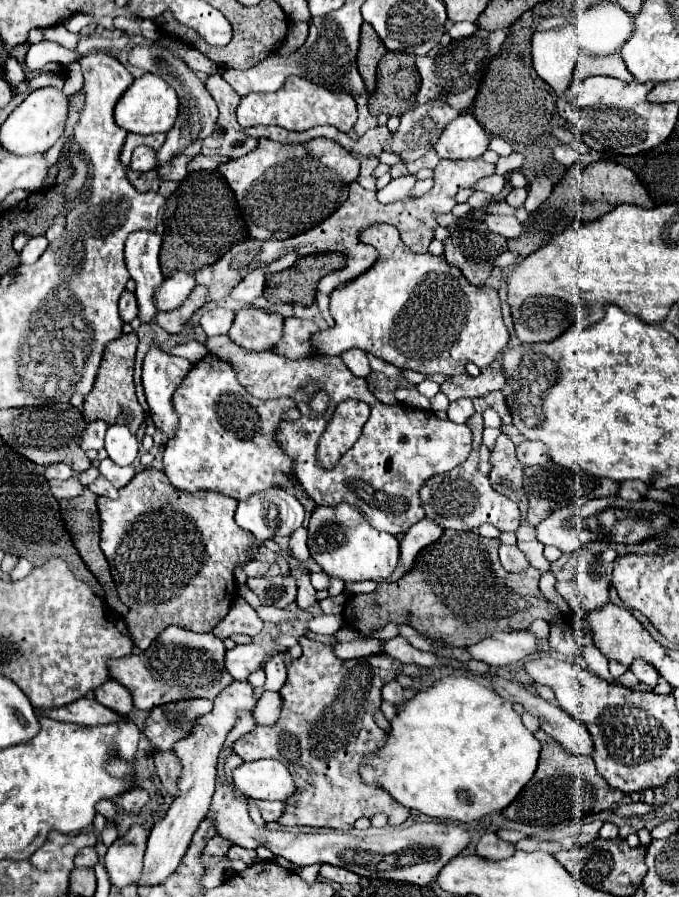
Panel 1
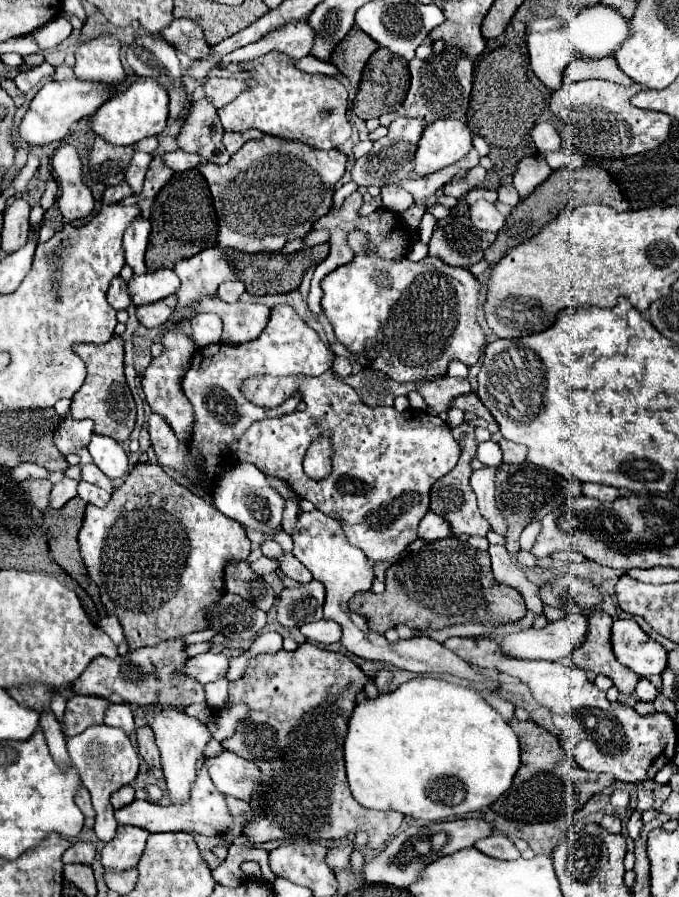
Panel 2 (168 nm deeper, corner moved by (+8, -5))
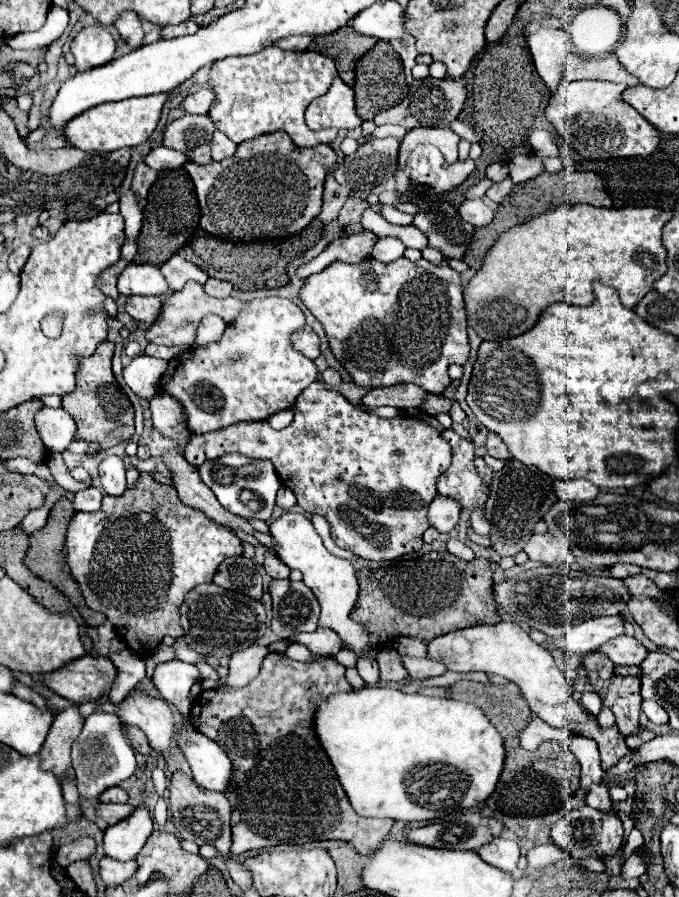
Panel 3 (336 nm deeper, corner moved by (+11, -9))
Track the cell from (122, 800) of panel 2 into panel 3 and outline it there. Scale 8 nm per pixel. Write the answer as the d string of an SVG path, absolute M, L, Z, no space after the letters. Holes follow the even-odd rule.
M108 787L108 791L104 791L104 795L100 795L102 803L126 803L128 795L122 787Z

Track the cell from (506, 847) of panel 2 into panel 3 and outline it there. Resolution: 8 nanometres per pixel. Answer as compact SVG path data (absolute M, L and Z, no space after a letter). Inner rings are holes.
M498 837L492 843L484 845L478 855L490 863L492 867L498 867L502 871L514 871L516 863L520 859L520 847L516 841L506 839L506 837Z

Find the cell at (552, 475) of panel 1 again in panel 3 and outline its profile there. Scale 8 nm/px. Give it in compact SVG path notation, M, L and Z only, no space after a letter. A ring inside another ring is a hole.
M510 459L504 469L494 473L492 479L492 491L490 499L486 501L486 519L492 525L490 539L492 549L500 557L512 557L524 549L528 539L532 537L536 519L542 519L542 515L552 507L552 503L558 501L554 489L552 489L552 477L540 473L538 479L532 479L534 473L528 473L528 467ZM534 481L534 483L532 483Z

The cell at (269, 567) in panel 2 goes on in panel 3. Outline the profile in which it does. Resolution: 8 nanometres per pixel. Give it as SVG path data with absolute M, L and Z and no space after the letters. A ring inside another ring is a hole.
M268 553L266 561L264 561L264 569L272 579L288 579L288 575L290 575L290 569L282 561L278 561L274 553Z

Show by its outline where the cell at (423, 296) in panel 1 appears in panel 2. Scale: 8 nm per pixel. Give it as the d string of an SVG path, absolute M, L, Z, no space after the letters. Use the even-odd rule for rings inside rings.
M351 231L349 235L349 247L355 251L355 259L343 267L339 267L337 271L331 271L323 281L321 281L321 289L323 289L323 299L321 299L321 307L323 307L323 313L325 317L329 319L329 323L333 325L333 331L337 335L337 341L343 343L347 347L347 351L357 359L359 365L363 367L369 367L369 369L379 369L383 371L385 375L389 375L391 379L399 381L399 383L405 383L405 381L425 381L425 379L437 379L437 377L443 377L447 375L447 365L449 361L457 359L465 365L475 365L481 357L481 349L485 347L487 339L485 339L485 333L483 329L479 327L477 323L477 299L479 299L479 281L467 271L467 269L461 269L461 267L447 267L441 259L437 257L425 257L417 263L409 261L409 259L401 259L401 261L387 261L387 259L381 259L379 255L375 253L367 253L367 235L363 235L363 231Z

